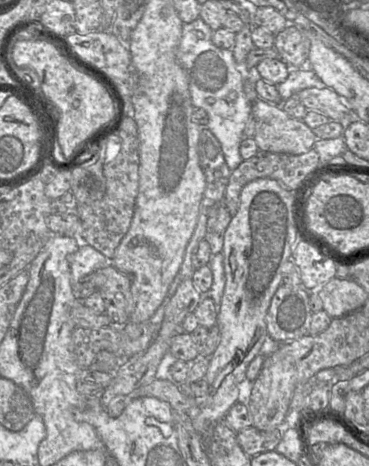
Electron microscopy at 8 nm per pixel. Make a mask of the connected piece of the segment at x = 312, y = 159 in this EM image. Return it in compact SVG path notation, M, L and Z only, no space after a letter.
M314 148L301 155L271 153L259 150L255 156L248 160L243 160L235 170L231 171L223 198L229 214L232 217L236 214L240 202L240 192L250 181L258 178L270 178L278 181L283 188L294 191L304 177L319 164L319 156Z

